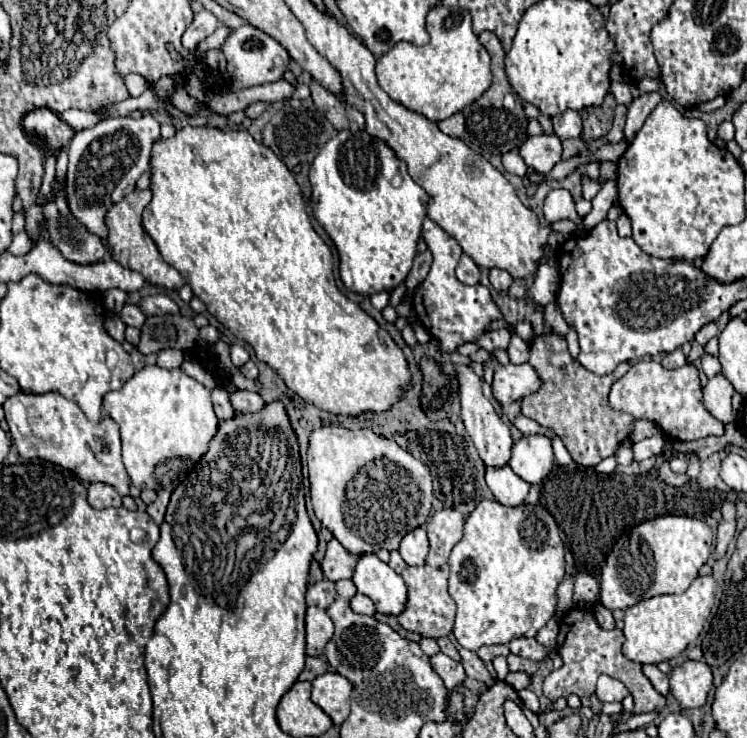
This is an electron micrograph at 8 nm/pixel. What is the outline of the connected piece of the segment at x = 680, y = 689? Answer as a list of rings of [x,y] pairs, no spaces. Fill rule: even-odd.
[[[685,661],[675,667],[669,675],[671,693],[685,709],[703,707],[713,685],[713,675],[707,663],[703,661]]]

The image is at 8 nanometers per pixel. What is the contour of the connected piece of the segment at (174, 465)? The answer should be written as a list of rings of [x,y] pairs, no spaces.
[[[143,367],[121,389],[103,397],[103,411],[121,427],[123,463],[131,483],[141,491],[173,491],[195,469],[217,431],[211,391],[181,369]]]

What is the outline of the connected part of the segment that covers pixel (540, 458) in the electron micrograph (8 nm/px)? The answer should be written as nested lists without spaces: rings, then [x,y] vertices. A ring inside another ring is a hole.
[[[523,435],[513,443],[509,467],[527,483],[541,483],[553,467],[553,445],[545,435]]]

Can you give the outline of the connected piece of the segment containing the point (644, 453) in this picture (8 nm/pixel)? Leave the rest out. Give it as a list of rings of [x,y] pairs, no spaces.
[[[649,437],[649,439],[633,443],[633,459],[643,461],[643,459],[649,459],[653,455],[659,455],[663,449],[663,443],[665,443],[663,437]]]

